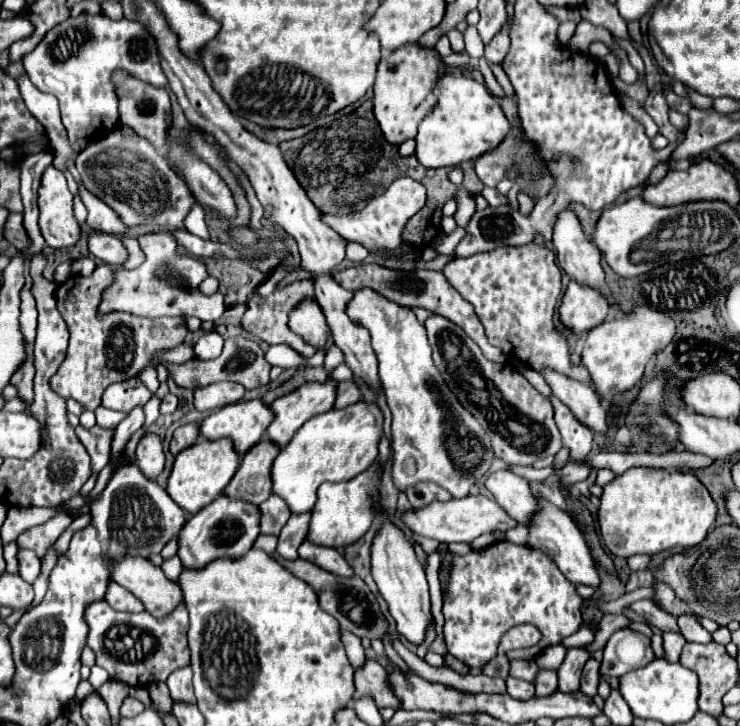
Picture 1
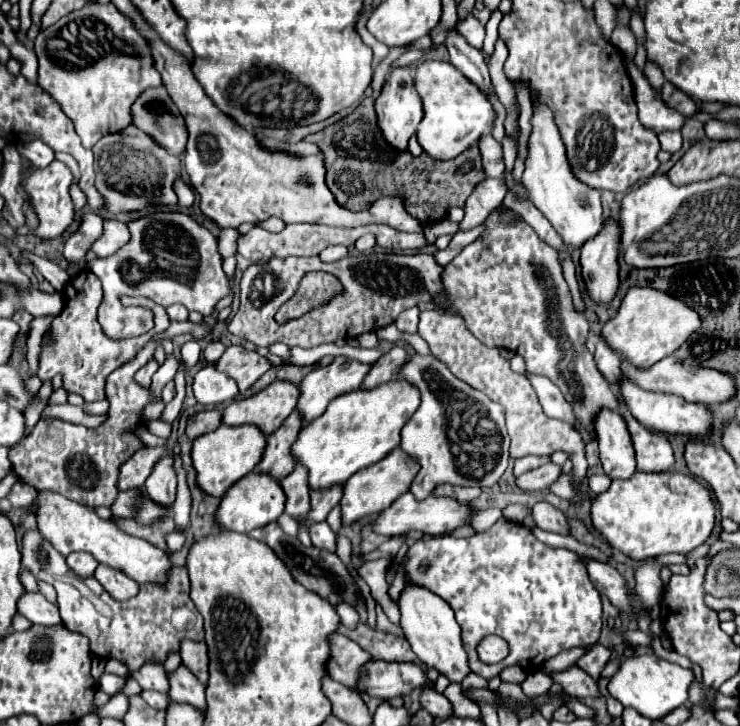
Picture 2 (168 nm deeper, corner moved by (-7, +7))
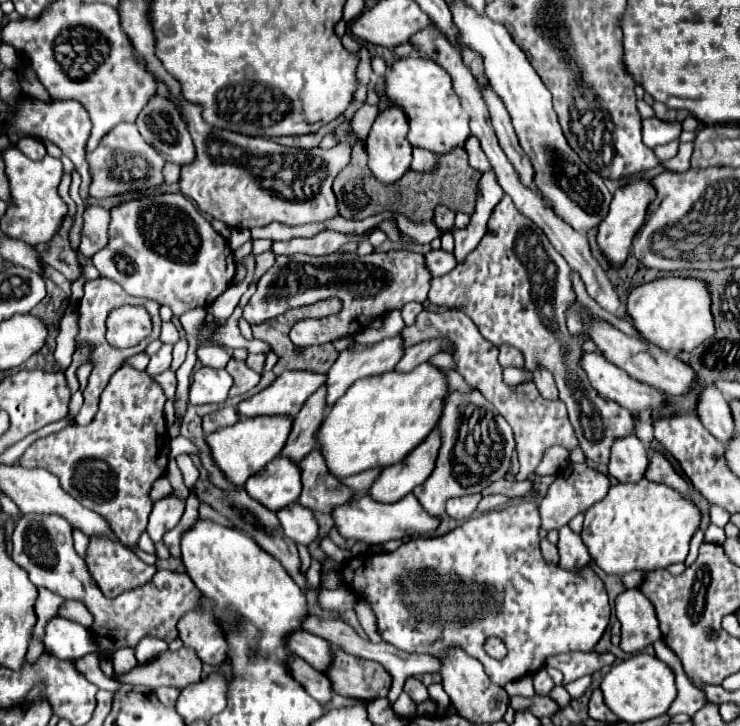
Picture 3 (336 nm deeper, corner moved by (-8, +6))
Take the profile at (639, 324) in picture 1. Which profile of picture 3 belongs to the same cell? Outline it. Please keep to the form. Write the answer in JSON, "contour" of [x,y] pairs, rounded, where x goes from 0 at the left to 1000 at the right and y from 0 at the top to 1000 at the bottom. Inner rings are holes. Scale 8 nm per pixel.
{"contour":[[[895,382],[870,390],[849,406],[849,431],[870,470],[878,470],[897,483],[935,483],[968,459],[965,434],[959,428],[959,390],[941,382]]]}

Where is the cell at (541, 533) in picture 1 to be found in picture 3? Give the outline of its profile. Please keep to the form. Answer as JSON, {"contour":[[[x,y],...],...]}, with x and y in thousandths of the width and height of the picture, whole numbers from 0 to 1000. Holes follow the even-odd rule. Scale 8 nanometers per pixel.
{"contour":[[[846,811],[832,825],[832,850],[841,861],[838,894],[849,902],[865,899],[876,888],[895,880],[889,853],[884,850],[884,836],[862,811]]]}

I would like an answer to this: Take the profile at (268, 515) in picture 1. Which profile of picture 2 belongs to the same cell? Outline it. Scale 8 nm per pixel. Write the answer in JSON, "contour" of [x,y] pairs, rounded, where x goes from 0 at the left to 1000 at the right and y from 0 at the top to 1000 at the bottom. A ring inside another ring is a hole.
{"contour":[[[401,642],[385,661],[380,661],[380,672],[388,683],[385,708],[391,708],[399,716],[418,705],[418,669],[412,667],[412,656],[412,645]]]}

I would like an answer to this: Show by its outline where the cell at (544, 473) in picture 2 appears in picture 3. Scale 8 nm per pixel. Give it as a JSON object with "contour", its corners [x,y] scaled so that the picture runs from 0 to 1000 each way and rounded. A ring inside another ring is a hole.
{"contour":[[[676,660],[668,663],[665,668],[659,668],[657,674],[651,674],[651,685],[657,682],[668,682],[668,679],[678,679],[684,685],[705,685],[714,674],[719,674],[719,663],[686,663],[686,660]]]}

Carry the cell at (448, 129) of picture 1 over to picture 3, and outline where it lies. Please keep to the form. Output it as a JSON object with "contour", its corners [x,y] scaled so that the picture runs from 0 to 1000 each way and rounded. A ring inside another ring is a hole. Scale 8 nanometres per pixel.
{"contour":[[[549,79],[532,84],[527,101],[522,103],[519,134],[524,139],[524,147],[541,147],[551,161],[551,194],[557,202],[570,202],[597,213],[608,211],[608,205],[635,189],[635,161],[622,147],[619,131],[611,123],[608,103],[589,84],[573,79]]]}

